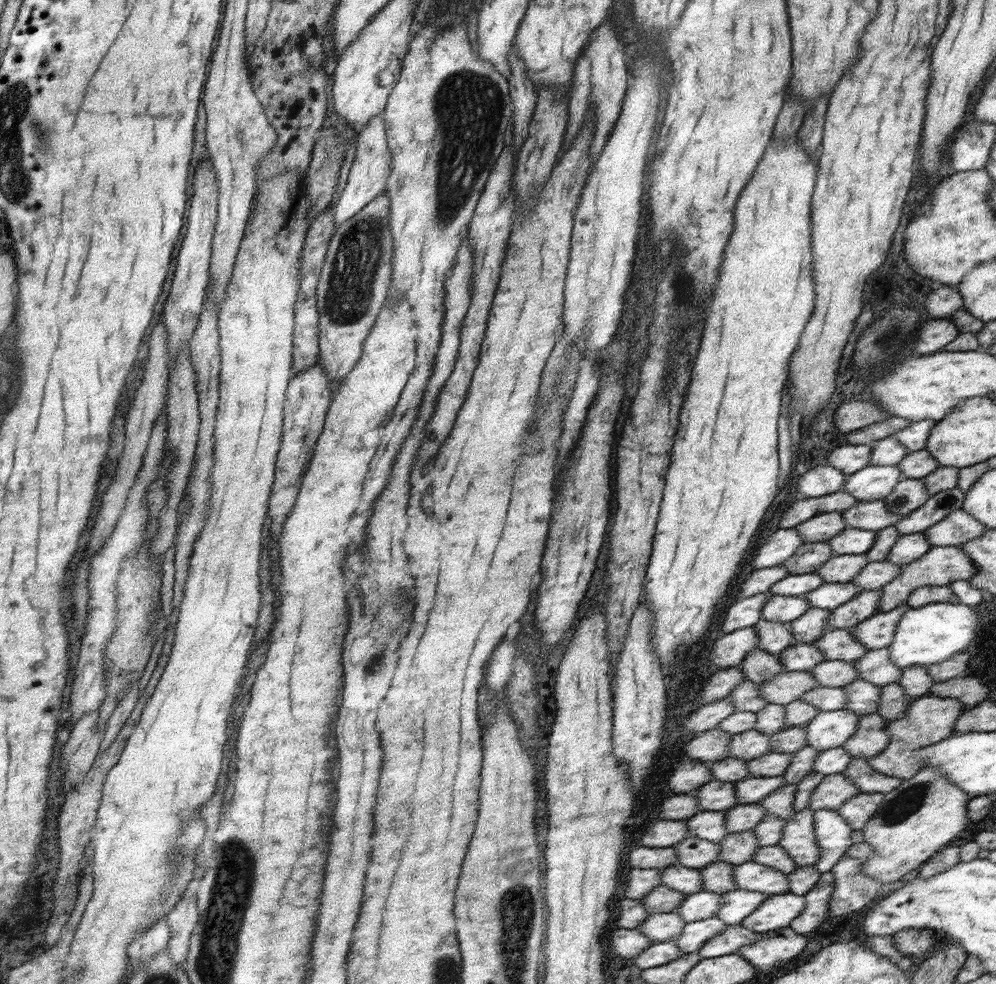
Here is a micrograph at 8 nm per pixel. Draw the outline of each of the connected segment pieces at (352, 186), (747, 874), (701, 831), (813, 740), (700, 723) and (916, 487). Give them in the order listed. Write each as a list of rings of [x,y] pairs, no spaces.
[[[382,115],[368,120],[364,131],[357,134],[357,143],[358,149],[354,162],[352,162],[352,168],[350,168],[350,174],[348,174],[348,182],[340,194],[340,202],[333,208],[334,230],[338,230],[344,222],[350,220],[354,214],[360,212],[370,202],[382,197],[385,194],[386,183],[388,183],[391,155],[387,146],[387,135]]]
[[[756,861],[734,865],[734,881],[738,888],[763,894],[780,895],[790,893],[788,875]]]
[[[700,811],[686,820],[689,836],[720,843],[729,833],[725,811]]]
[[[850,710],[820,711],[806,726],[807,746],[819,753],[832,748],[842,747],[855,735],[859,728],[859,715]]]
[[[718,700],[710,704],[703,704],[697,710],[690,713],[683,722],[683,728],[692,730],[692,734],[702,733],[710,729],[716,729],[720,721],[724,720],[730,713],[736,711],[731,700]]]
[[[904,478],[896,484],[884,501],[888,511],[904,516],[924,506],[930,496],[924,479]]]

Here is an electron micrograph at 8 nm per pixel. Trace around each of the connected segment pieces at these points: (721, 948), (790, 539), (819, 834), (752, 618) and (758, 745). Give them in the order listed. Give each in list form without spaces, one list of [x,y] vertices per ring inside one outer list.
[[[727,925],[724,932],[720,932],[718,936],[710,938],[708,942],[704,942],[697,953],[704,959],[738,953],[740,946],[754,944],[760,938],[764,938],[764,934],[748,930],[742,925]]]
[[[777,529],[756,548],[756,556],[751,560],[753,570],[782,564],[804,543],[804,539],[798,536],[798,529]]]
[[[822,809],[814,812],[816,840],[819,841],[820,859],[815,866],[818,872],[828,872],[846,854],[852,846],[850,834],[852,827],[844,816],[832,809]]]
[[[768,591],[737,600],[728,608],[720,631],[730,633],[740,630],[740,628],[754,627],[762,619],[761,615],[764,604],[766,604],[766,598],[770,598],[772,595]]]
[[[756,729],[734,734],[728,745],[730,757],[746,762],[771,752],[770,737]]]

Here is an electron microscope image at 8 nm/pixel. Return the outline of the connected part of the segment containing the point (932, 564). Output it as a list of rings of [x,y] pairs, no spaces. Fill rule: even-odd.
[[[939,546],[930,548],[929,552],[910,564],[902,565],[902,574],[880,588],[879,612],[891,612],[900,605],[906,605],[908,596],[920,587],[948,587],[956,580],[970,580],[978,572],[974,561],[966,555],[962,547]]]

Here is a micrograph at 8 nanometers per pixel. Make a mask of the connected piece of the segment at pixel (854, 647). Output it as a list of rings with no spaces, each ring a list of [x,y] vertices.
[[[828,629],[821,633],[814,644],[825,655],[826,660],[856,663],[869,652],[869,649],[846,629]]]

